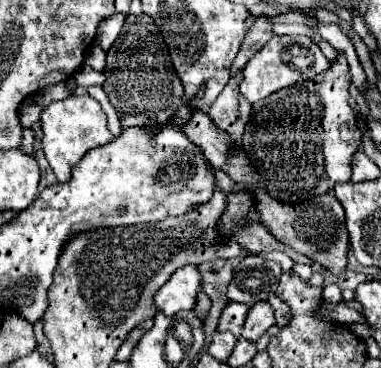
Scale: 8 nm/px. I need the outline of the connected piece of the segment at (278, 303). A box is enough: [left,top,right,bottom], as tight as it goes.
[269,293,291,327]

